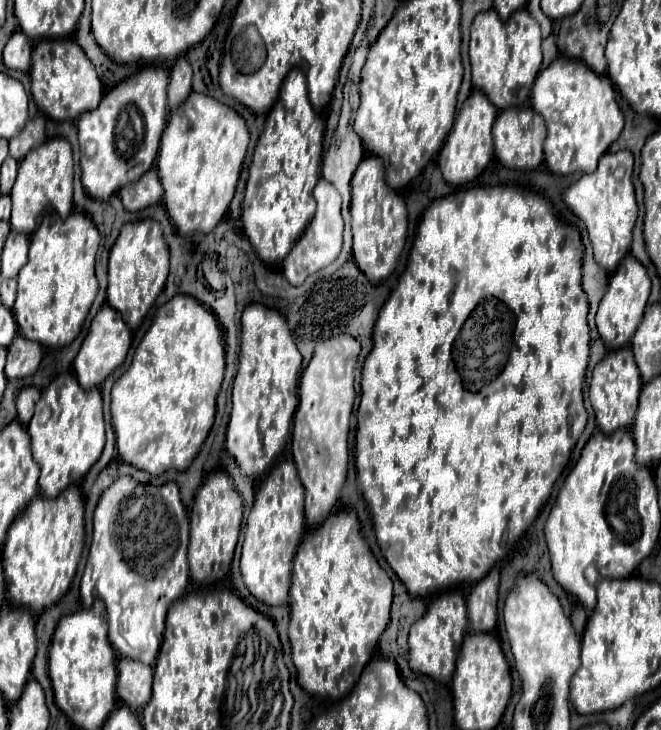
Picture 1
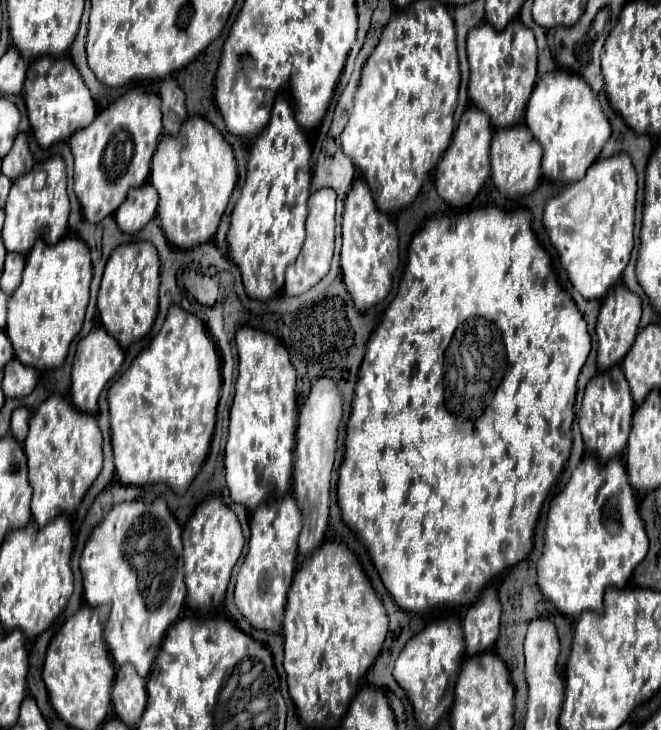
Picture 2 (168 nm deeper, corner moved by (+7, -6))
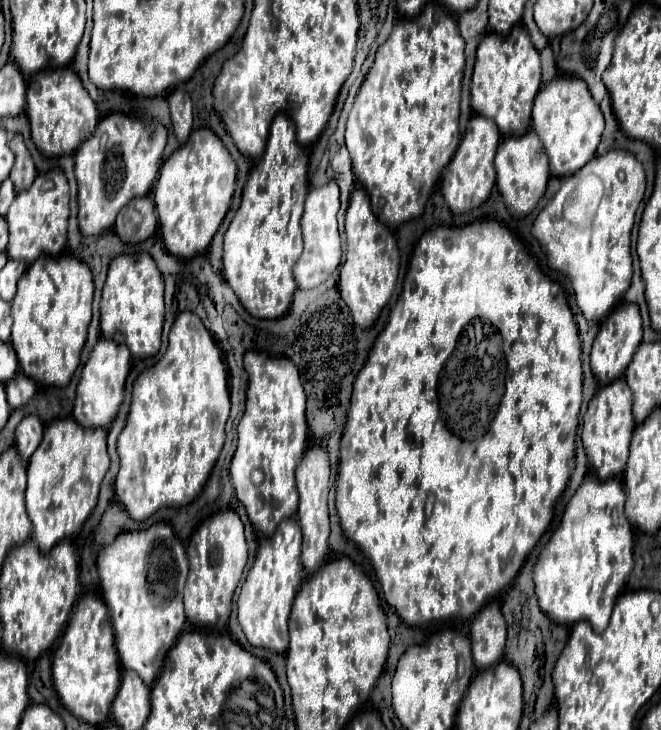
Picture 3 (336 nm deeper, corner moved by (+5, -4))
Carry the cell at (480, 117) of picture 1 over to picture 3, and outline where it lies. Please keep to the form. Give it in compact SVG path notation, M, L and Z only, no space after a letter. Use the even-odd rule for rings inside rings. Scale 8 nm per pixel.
M485 116L471 118L457 152L453 154L449 166L442 174L441 193L447 206L451 208L451 212L455 212L455 214L469 212L471 208L481 206L489 198L489 194L495 186L493 158L495 158L499 140L501 140L501 132L493 120L487 120Z

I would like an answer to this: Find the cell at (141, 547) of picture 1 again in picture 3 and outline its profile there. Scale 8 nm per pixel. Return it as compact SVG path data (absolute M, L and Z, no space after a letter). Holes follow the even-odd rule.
M153 524L143 532L119 534L97 558L103 598L109 606L115 644L125 670L135 670L147 686L155 682L165 654L185 626L183 586L187 580L187 554L169 524Z

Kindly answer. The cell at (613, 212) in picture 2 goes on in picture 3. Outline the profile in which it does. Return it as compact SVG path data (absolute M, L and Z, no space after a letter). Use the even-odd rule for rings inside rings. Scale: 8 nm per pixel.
M609 150L603 156L591 158L579 172L561 180L561 188L547 202L547 206L539 212L533 222L531 234L545 248L547 262L551 268L561 270L571 280L575 290L577 306L587 320L601 322L609 316L609 312L623 302L625 292L631 286L633 262L631 262L631 230L635 212L645 194L645 170L637 162L637 158L625 150Z

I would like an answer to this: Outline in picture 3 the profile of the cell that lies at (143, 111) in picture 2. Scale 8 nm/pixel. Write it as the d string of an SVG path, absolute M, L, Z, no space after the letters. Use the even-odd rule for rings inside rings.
M111 114L103 118L89 140L75 152L75 178L79 184L79 230L83 236L101 236L115 224L119 210L133 198L145 196L161 168L167 128L157 122Z

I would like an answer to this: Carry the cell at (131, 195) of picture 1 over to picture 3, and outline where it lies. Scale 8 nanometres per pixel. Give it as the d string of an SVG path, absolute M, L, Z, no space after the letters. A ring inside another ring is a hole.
M149 196L131 200L131 204L127 204L119 212L115 222L117 236L127 244L139 244L149 236L153 236L155 230L157 230L157 212Z

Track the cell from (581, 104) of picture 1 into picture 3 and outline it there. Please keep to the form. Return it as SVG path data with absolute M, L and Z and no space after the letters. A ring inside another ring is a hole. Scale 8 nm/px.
M557 76L537 94L533 102L533 130L543 140L549 156L551 174L565 178L575 174L587 160L595 156L595 150L603 134L603 112L595 104L587 84L577 76Z

